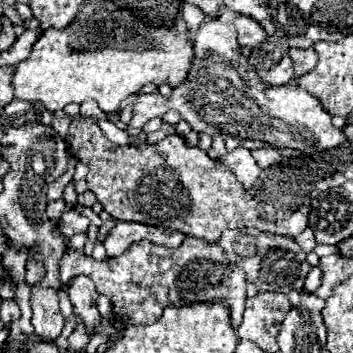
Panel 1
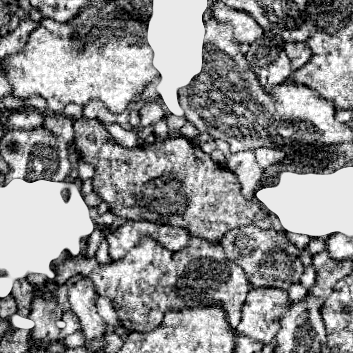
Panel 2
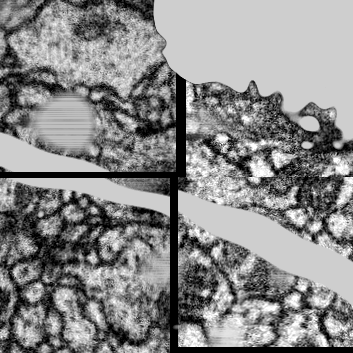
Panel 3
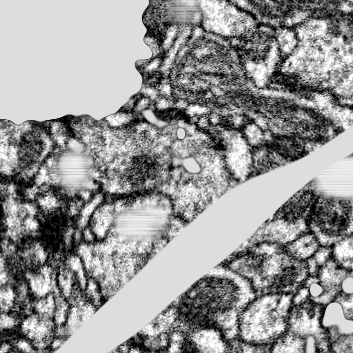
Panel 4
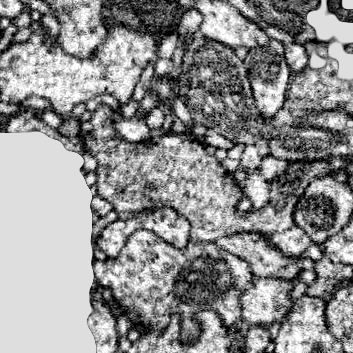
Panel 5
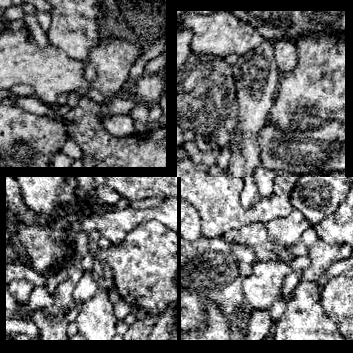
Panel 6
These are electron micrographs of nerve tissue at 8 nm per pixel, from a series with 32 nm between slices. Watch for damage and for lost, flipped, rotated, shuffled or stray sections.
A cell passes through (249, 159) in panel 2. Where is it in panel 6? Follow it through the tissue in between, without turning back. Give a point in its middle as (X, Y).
(264, 181)

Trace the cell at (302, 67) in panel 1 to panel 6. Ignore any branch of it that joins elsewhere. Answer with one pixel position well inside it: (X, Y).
(286, 54)

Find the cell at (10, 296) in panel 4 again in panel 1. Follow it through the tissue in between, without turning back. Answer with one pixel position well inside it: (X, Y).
(10, 312)

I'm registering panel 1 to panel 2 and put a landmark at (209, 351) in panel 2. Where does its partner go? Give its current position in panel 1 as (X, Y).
(210, 352)

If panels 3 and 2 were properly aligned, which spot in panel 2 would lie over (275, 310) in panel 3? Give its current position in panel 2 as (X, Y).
(283, 298)

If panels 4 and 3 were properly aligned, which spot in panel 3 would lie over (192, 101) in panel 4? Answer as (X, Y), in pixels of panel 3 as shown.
(221, 128)

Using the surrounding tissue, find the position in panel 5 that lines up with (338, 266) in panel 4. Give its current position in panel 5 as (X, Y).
(335, 262)

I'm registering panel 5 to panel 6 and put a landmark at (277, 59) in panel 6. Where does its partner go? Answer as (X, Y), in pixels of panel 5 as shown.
(286, 58)

